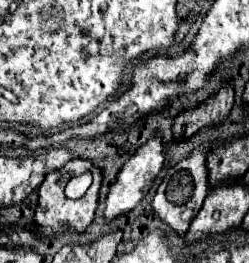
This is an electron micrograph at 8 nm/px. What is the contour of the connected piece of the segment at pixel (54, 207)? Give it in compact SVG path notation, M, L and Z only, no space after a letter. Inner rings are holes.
M80 156L68 160L62 168L48 172L48 176L44 178L44 184L42 184L40 190L38 190L38 194L40 194L40 204L38 204L36 216L34 216L34 220L36 220L38 228L40 228L40 232L46 234L46 236L50 236L50 234L62 232L62 230L66 230L66 228L72 228L72 230L78 230L78 232L84 230L84 228L94 220L94 212L96 212L96 208L98 208L98 192L100 192L100 186L102 186L102 170L96 168L90 160L80 158ZM86 172L88 172L90 178L92 178L92 184L88 186L88 190L86 190L80 198L68 198L68 196L66 196L66 186L68 186L68 182L70 182L72 178L76 178L76 176L86 174Z

